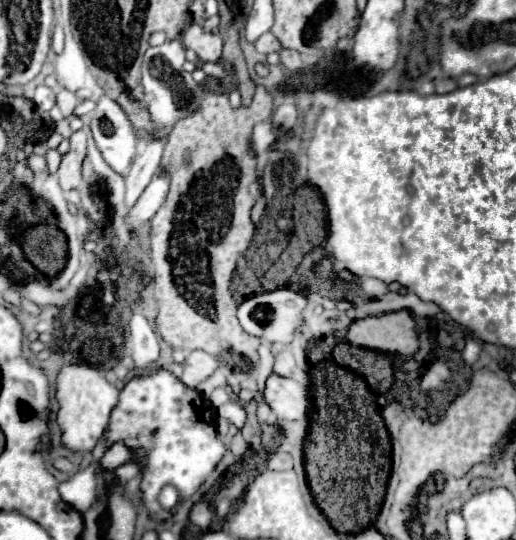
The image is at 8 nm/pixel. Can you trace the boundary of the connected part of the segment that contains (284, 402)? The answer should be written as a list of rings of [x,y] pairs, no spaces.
[[[295,372],[291,378],[271,374],[267,380],[265,400],[279,418],[309,420],[311,416],[311,388],[303,372]]]

